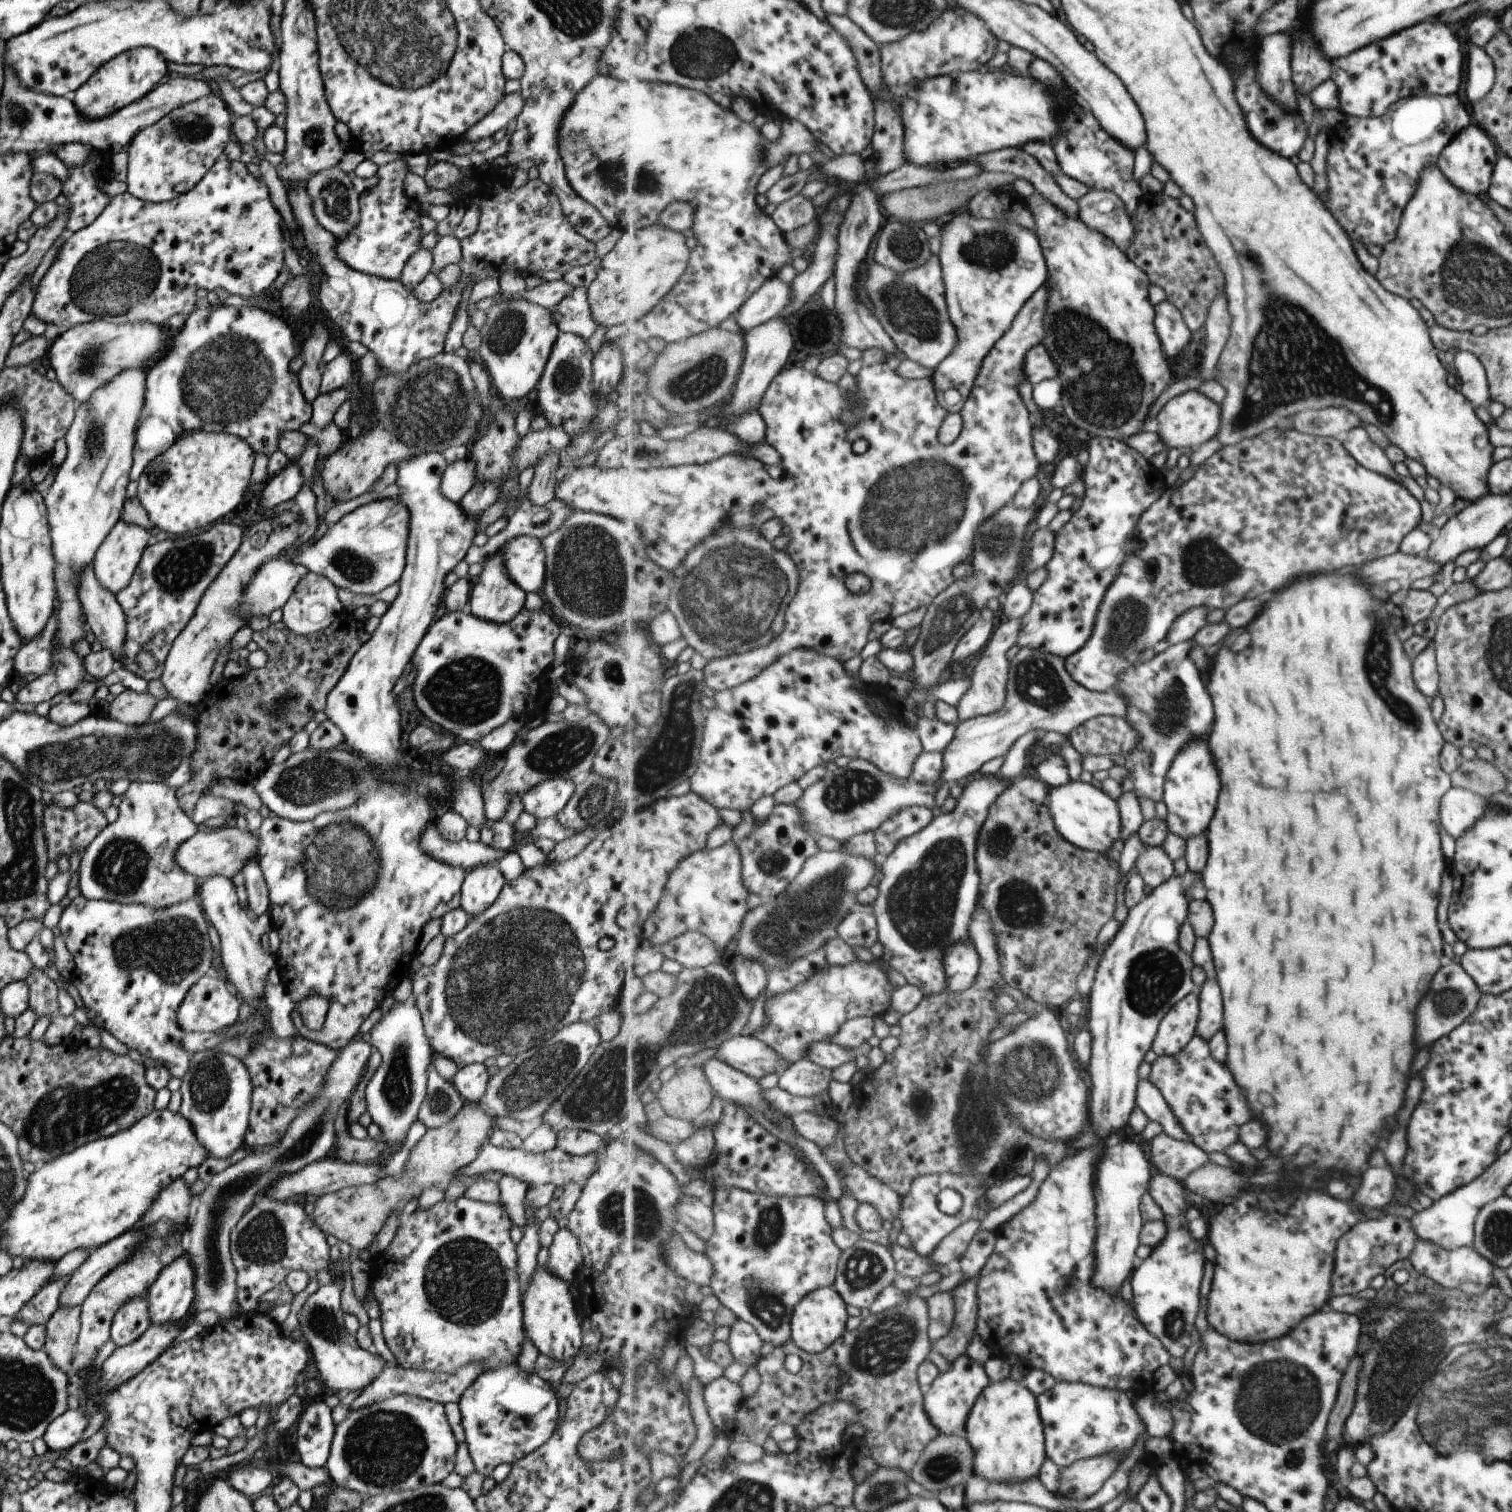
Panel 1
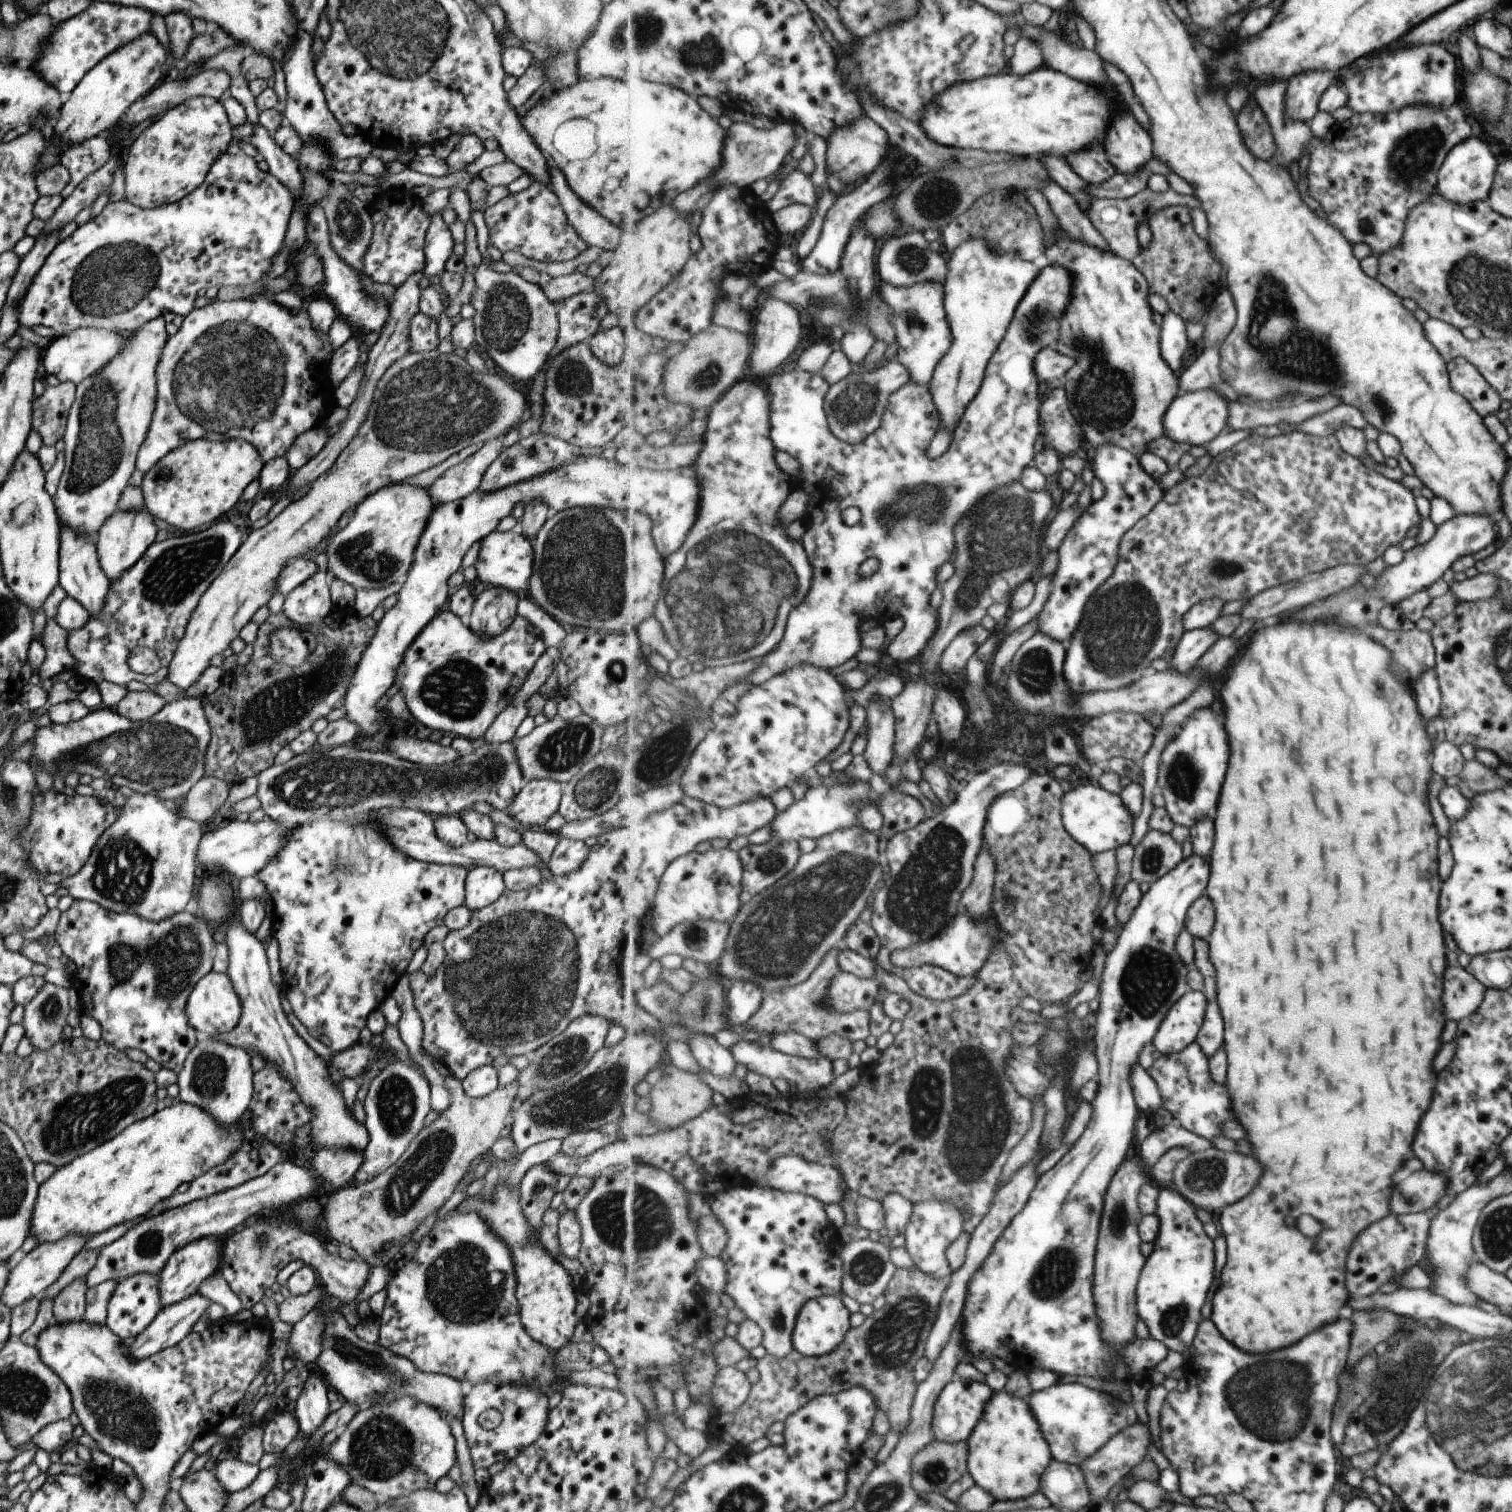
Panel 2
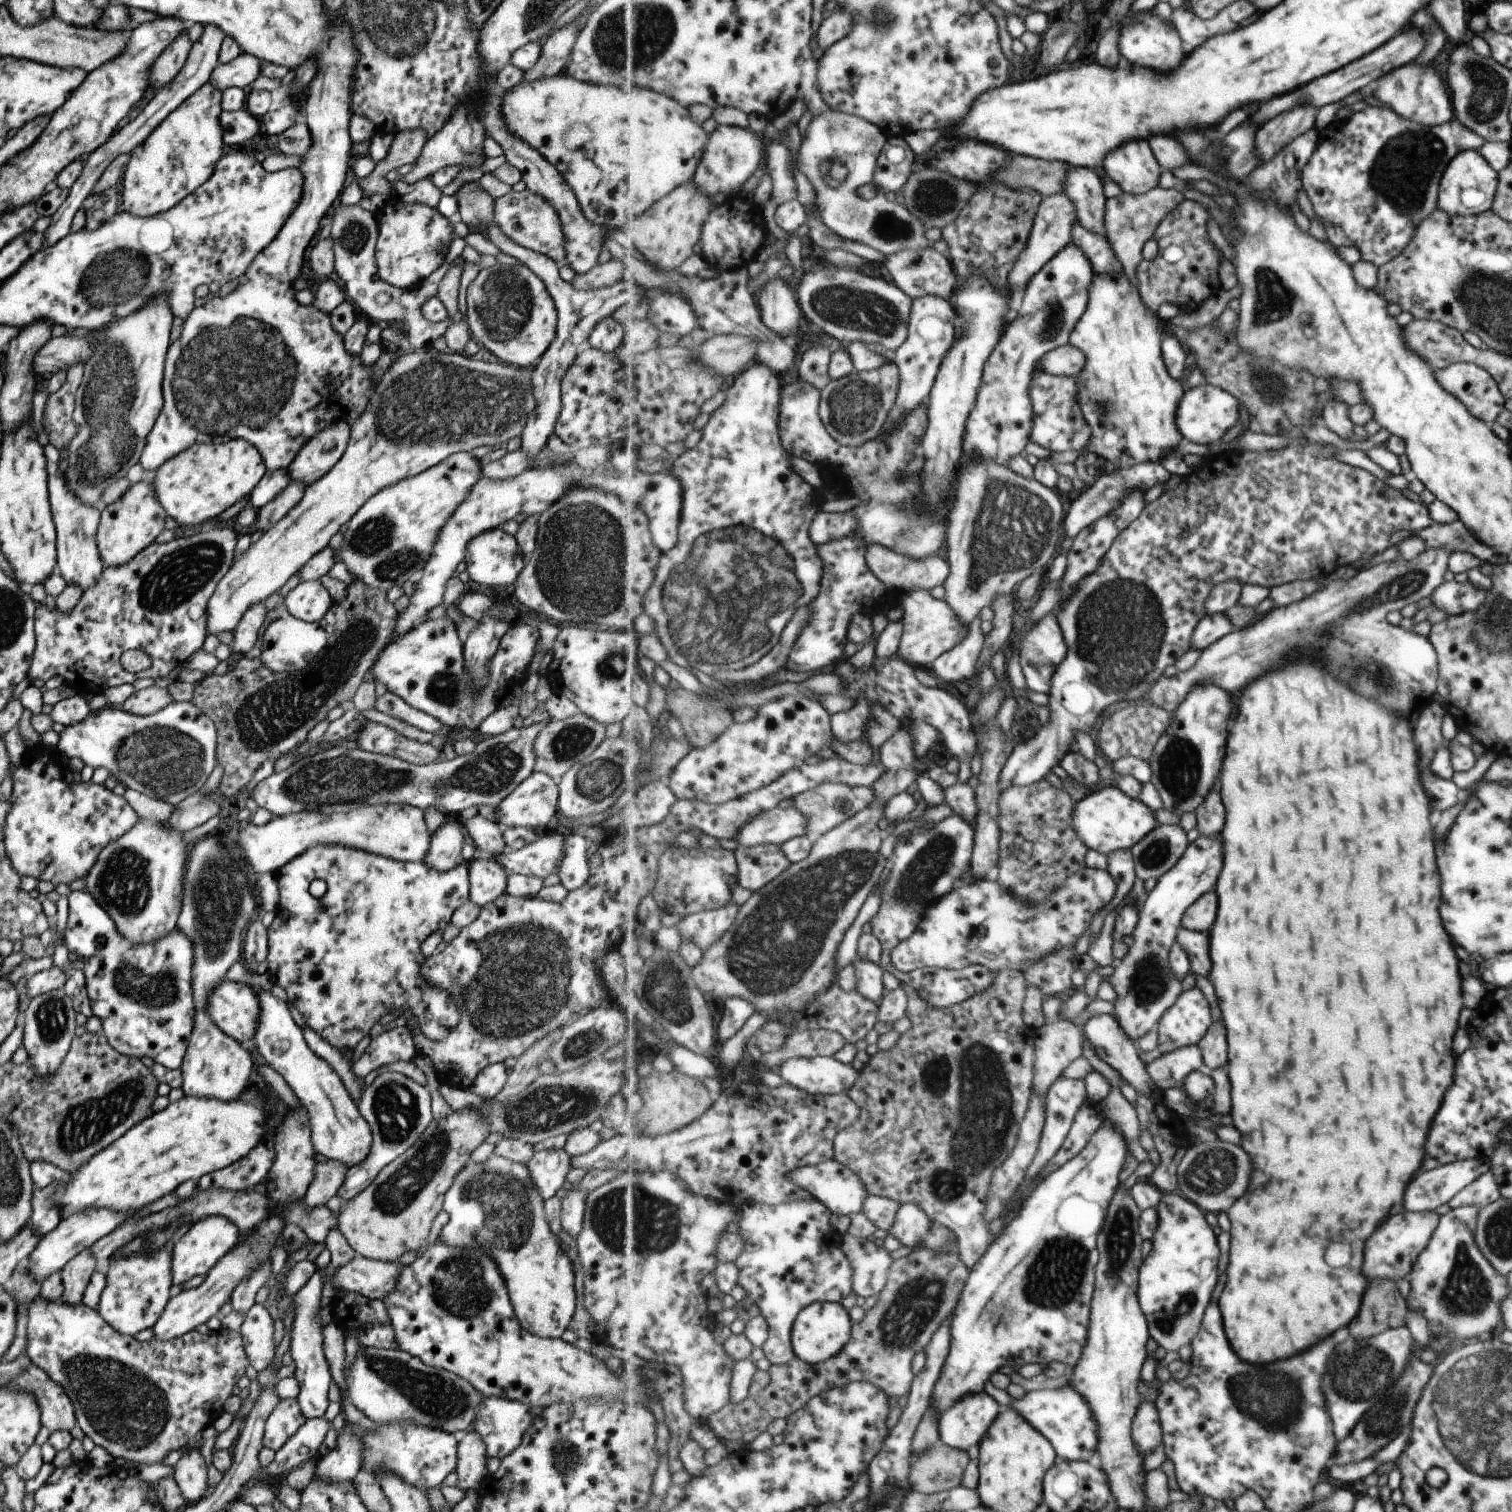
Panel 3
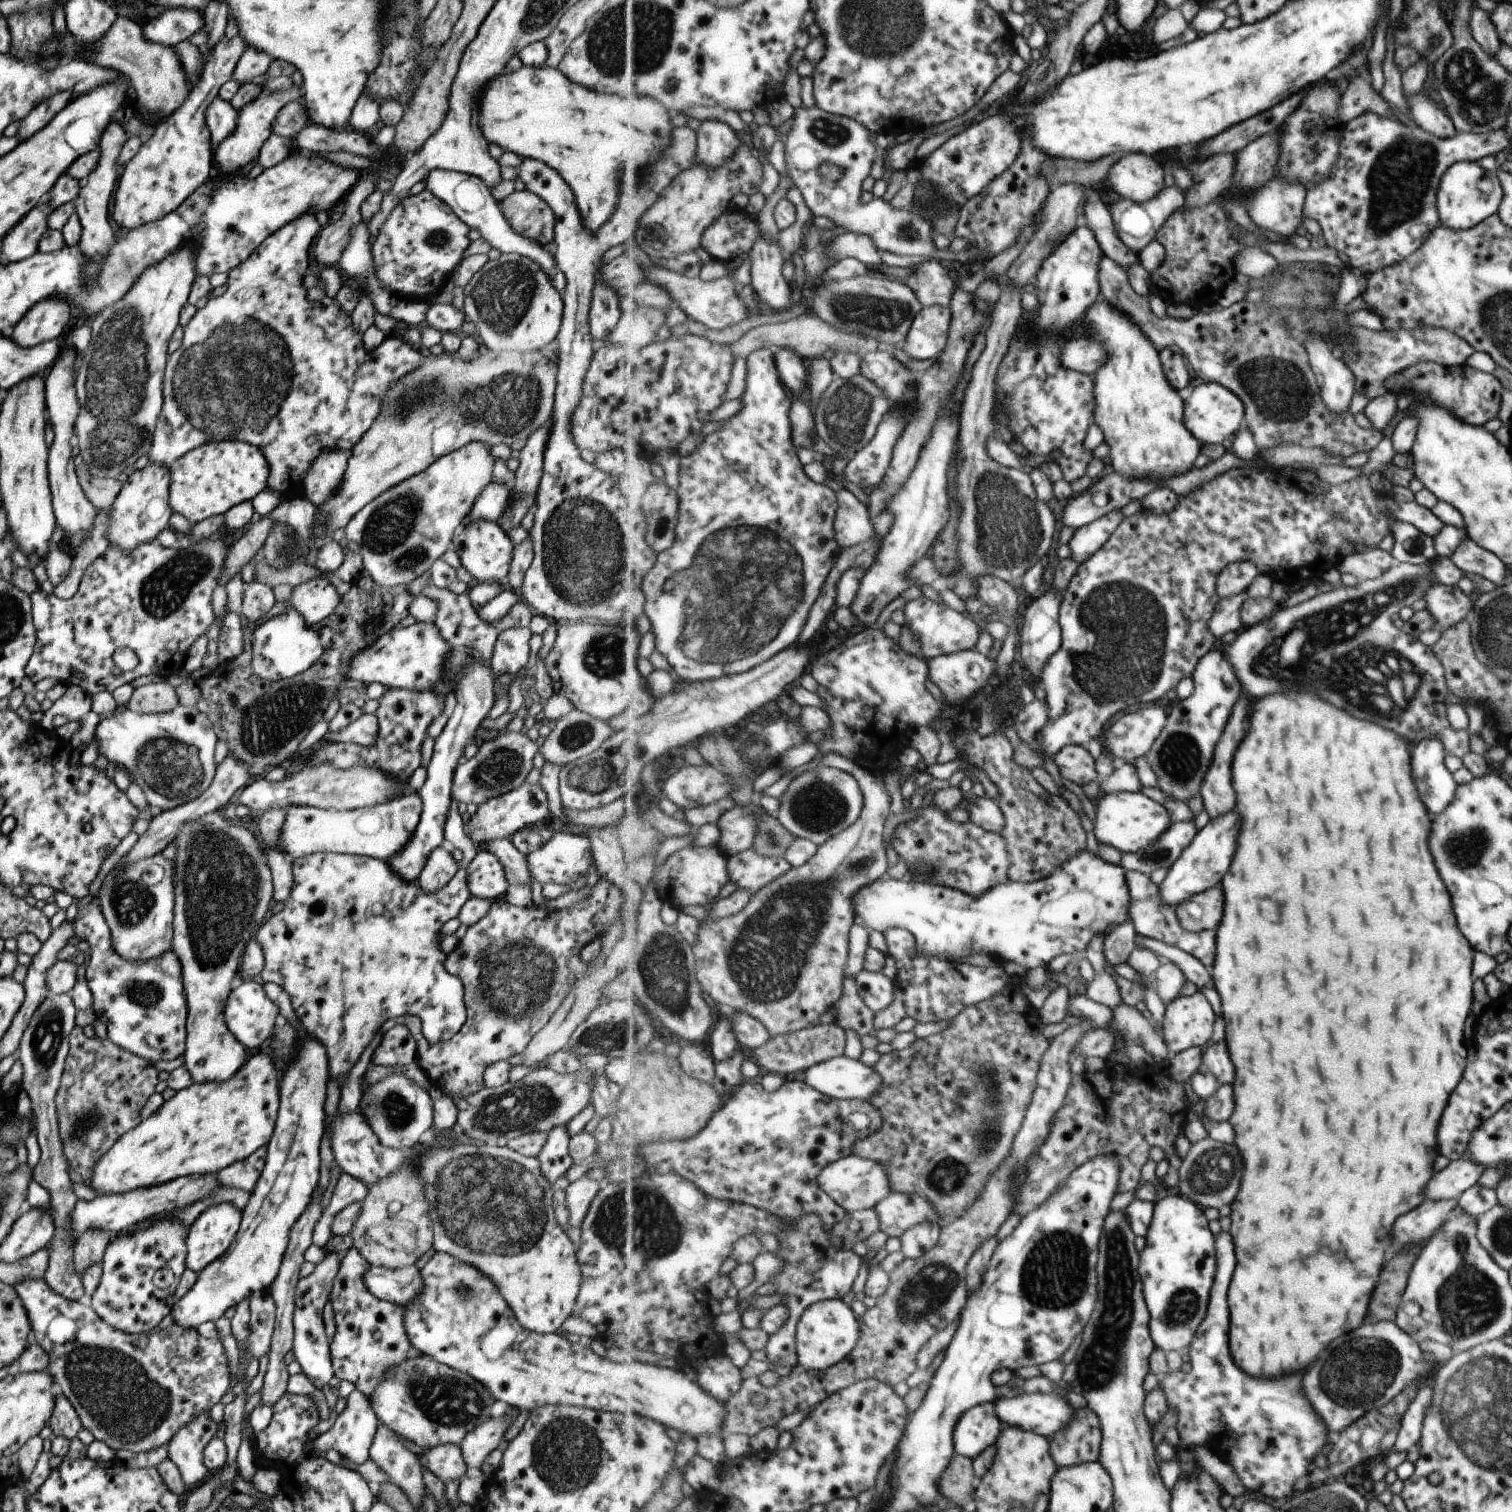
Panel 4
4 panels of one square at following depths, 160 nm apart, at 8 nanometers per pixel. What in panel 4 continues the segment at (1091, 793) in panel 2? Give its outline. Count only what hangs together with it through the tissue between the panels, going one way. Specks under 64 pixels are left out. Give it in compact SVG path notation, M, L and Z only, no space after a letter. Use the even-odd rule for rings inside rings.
M1140 791L1104 794L1095 804L1097 812L1093 826L1100 844L1115 846L1122 853L1134 853L1147 849L1149 845L1159 841L1173 824L1170 810Z

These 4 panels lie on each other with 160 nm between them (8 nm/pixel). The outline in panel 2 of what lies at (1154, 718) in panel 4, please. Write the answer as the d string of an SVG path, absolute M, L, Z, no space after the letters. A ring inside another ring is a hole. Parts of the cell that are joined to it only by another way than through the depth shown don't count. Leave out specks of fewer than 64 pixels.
M1115 711L1090 719L1083 727L1076 741L1082 757L1090 764L1104 766L1111 758L1123 757L1140 763L1151 750L1157 728L1139 713Z

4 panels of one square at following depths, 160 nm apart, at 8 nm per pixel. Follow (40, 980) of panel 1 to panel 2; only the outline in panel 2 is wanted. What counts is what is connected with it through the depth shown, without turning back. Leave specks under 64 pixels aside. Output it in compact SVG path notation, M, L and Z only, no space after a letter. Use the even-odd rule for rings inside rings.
M44 983L35 997L24 1007L24 1036L34 1050L47 1050L61 1040L69 1012L67 989Z

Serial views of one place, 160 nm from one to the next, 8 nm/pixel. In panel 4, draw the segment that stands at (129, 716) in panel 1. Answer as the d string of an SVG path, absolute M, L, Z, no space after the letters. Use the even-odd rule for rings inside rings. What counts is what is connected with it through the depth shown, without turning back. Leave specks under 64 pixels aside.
M166 680L133 689L125 708L135 714L166 713L178 705L176 692Z

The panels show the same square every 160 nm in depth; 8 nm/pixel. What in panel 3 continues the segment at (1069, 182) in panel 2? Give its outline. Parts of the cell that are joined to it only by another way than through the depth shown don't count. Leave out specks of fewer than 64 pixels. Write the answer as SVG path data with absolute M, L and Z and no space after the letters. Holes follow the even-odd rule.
M1087 167L1070 169L1065 192L1075 203L1078 222L1095 234L1107 237L1106 202L1103 182L1097 171Z

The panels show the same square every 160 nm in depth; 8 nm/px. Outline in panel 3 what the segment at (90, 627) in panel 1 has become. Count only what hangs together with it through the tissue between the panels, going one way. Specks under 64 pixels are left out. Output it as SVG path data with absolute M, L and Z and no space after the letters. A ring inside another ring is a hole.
M49 444L42 446L45 455L45 472L47 473L48 505L56 532L56 566L55 569L66 583L77 585L82 592L95 584L101 574L100 556L96 547L96 530L100 511L93 505L84 503L67 488L64 474L59 472L59 451Z

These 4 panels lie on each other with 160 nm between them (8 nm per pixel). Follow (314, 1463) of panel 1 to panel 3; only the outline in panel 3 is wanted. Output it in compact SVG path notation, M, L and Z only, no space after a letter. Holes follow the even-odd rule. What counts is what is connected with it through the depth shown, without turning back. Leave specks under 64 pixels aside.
M316 1270L301 1288L292 1294L292 1306L294 1307L293 1322L290 1333L290 1347L288 1348L291 1354L294 1373L293 1376L299 1385L298 1395L296 1396L301 1414L305 1419L314 1419L323 1417L325 1408L327 1408L327 1390L329 1390L329 1368L323 1356L321 1349L321 1331L322 1320L320 1319L320 1298L324 1293L323 1271Z

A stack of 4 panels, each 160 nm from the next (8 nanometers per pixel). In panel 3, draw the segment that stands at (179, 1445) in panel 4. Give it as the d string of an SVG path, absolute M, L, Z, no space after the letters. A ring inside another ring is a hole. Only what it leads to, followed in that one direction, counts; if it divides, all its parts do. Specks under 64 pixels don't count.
M187 1447L183 1455L172 1466L172 1477L187 1504L199 1500L208 1488L206 1468L197 1447Z

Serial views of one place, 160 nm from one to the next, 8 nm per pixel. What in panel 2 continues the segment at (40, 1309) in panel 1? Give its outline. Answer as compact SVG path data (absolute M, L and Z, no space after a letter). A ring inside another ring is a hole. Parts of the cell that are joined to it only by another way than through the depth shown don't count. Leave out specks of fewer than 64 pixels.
M85 1250L85 1252L80 1251L78 1254L73 1256L73 1259L67 1267L51 1284L48 1288L45 1288L45 1291L39 1296L45 1300L53 1300L57 1294L75 1278L81 1278L95 1266L95 1258L97 1258L98 1250Z

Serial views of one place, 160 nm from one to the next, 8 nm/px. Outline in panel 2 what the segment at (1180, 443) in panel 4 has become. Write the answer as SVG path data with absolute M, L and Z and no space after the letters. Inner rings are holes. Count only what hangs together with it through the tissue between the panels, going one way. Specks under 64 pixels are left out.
M1062 227L1046 250L1046 258L1051 266L1061 266L1073 276L1071 304L1061 318L1059 342L1055 346L1057 352L1077 362L1066 375L1064 386L1071 403L1069 408L1095 450L1103 444L1115 444L1141 457L1148 452L1153 440L1165 435L1165 414L1173 400L1181 395L1180 378L1163 358L1159 346L1163 315L1155 312L1149 304L1151 290L1148 279L1131 260L1075 240Z

